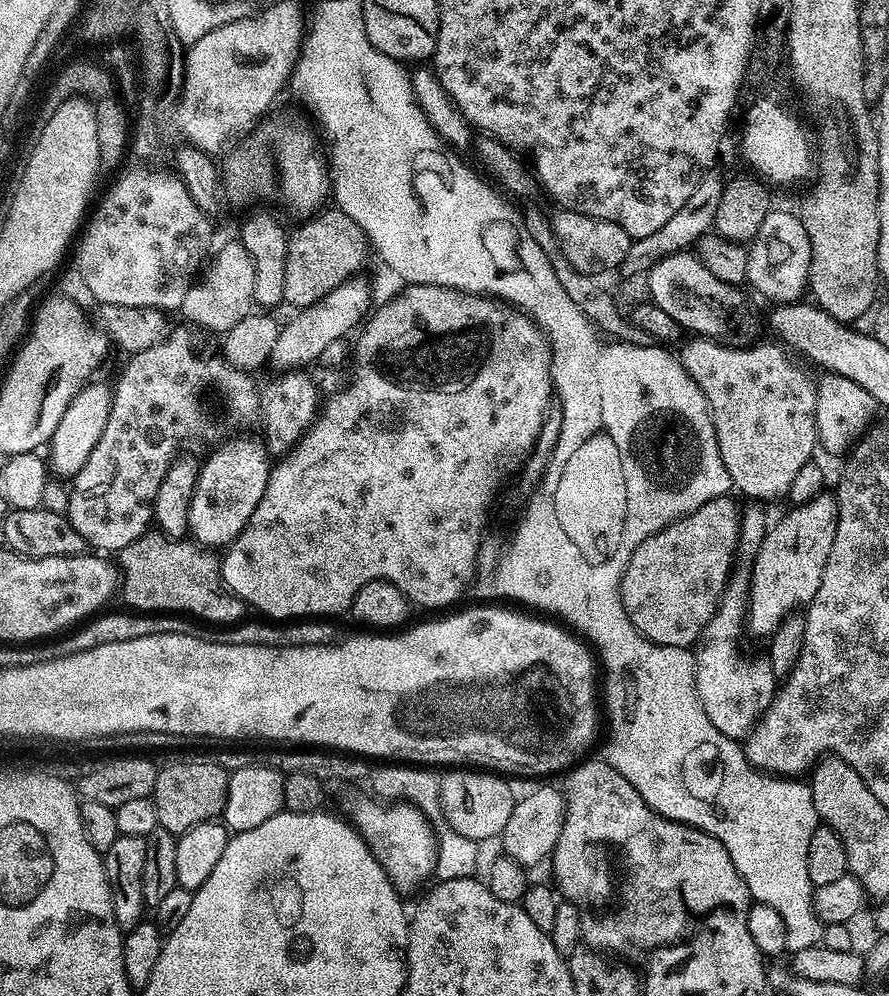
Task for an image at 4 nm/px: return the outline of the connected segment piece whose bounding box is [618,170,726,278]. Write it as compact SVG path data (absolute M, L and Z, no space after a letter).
M712 170L705 172L702 182L698 182L694 194L690 194L690 198L686 201L686 206L682 206L682 210L677 210L667 220L666 226L662 226L662 230L654 230L654 234L646 234L646 238L632 241L629 253L626 254L625 260L618 269L621 277L640 275L643 277L660 259L691 249L703 236L713 231L718 214L718 202L722 202L722 194L726 185L724 180L720 181L715 176L716 174Z

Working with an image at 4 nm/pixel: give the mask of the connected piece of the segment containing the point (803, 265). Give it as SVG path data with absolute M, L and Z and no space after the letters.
M769 211L768 217L758 226L758 234L748 248L748 279L766 299L776 304L790 304L805 295L810 270L810 238L799 215L792 212Z

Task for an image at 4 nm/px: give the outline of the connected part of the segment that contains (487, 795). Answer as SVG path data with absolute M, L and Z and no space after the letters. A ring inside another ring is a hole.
M448 770L440 776L440 800L447 827L477 842L492 840L501 835L514 810L518 796L512 793L505 777L488 772ZM448 818L448 820L447 820Z

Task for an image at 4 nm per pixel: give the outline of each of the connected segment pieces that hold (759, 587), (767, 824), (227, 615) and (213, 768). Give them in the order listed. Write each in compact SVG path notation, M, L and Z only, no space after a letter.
M821 494L806 504L793 507L776 525L769 527L764 533L764 541L755 549L756 561L752 564L752 589L748 592L748 608L746 604L746 628L756 636L771 637L788 616L803 609L818 594L818 582L822 582L822 570L826 570L826 558L830 554L830 546L836 533L836 519L839 504L832 494Z
M616 552L608 564L600 564L600 568L604 568L604 572L612 572L612 576L572 576L572 584L568 584L568 596L560 596L560 600L580 600L580 604L548 604L549 617L559 618L569 629L586 638L587 643L594 648L596 644L595 651L602 665L606 736L608 732L608 745L602 752L603 759L614 766L614 770L618 770L618 774L622 774L622 778L626 778L634 790L638 790L645 804L658 815L674 820L677 824L698 828L718 838L718 842L726 846L730 862L734 862L738 874L746 882L749 897L755 903L774 906L774 910L782 914L782 922L786 922L789 953L795 954L806 946L819 944L825 939L826 928L816 917L812 905L814 889L810 874L806 874L806 850L810 850L810 834L814 834L818 823L812 789L805 781L804 784L800 781L803 779L757 768L748 760L747 751L737 741L719 732L714 722L706 718L706 710L702 710L696 689L695 655L687 648L650 642L626 614L620 583L630 560L630 557L620 556L620 552Z
M152 530L140 536L118 554L118 572L122 577L122 596L129 609L140 614L187 614L197 621L209 620L212 626L231 626L245 619L246 605L232 595L220 576L220 560L211 551L192 542L169 540Z
M211 759L184 760L181 764L161 767L151 795L154 806L158 806L160 827L179 834L207 820L223 817L229 775L228 770Z

